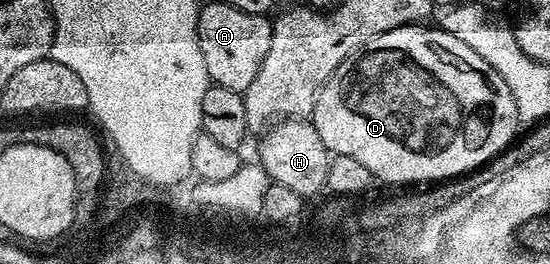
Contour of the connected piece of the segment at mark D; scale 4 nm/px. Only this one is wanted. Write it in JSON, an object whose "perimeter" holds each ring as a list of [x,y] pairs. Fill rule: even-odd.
{"perimeter":[[[430,25],[397,27],[388,29],[388,33],[380,33],[380,37],[367,43],[353,59],[342,63],[340,69],[336,69],[336,73],[332,73],[332,77],[326,82],[324,89],[320,89],[318,100],[314,106],[312,122],[316,133],[320,133],[320,141],[324,141],[326,150],[334,155],[352,157],[356,161],[360,161],[360,165],[364,165],[364,169],[368,169],[375,180],[383,179],[386,183],[430,185],[435,181],[456,179],[458,176],[477,171],[483,165],[489,164],[493,155],[500,154],[510,142],[510,145],[515,142],[520,131],[516,101],[512,97],[508,85],[504,85],[504,77],[500,77],[500,73],[496,73],[496,69],[492,69],[492,65],[488,65],[488,61],[484,61],[484,57],[480,57],[480,53],[476,53],[476,49],[464,45],[464,41],[460,37],[442,30],[438,25],[426,26]]]}

